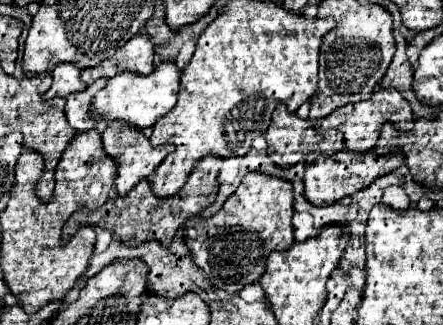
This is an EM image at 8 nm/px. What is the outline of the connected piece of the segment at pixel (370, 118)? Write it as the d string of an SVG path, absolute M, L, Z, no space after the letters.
M388 87L388 89L378 89L370 95L370 99L364 99L364 101L358 101L358 103L348 103L348 105L342 105L338 107L336 111L332 111L330 115L322 117L322 119L316 119L312 121L312 125L316 129L330 129L330 127L336 127L344 133L344 143L346 143L346 149L348 151L370 151L376 141L378 141L378 135L380 135L380 125L382 123L394 123L394 127L398 131L410 131L414 127L414 117L412 117L412 107L410 103L402 97L402 93L394 87Z

